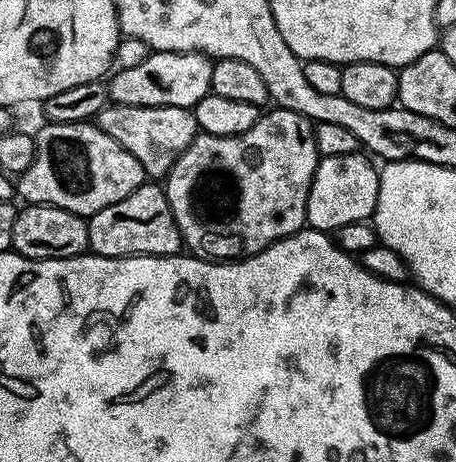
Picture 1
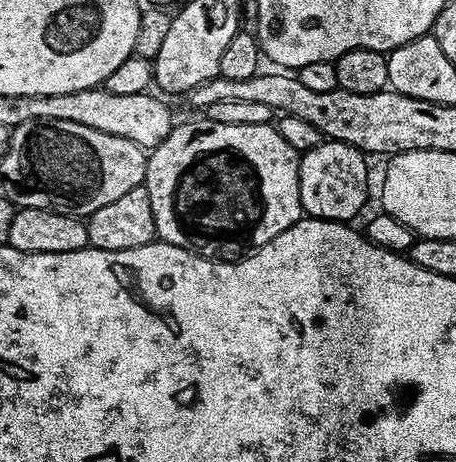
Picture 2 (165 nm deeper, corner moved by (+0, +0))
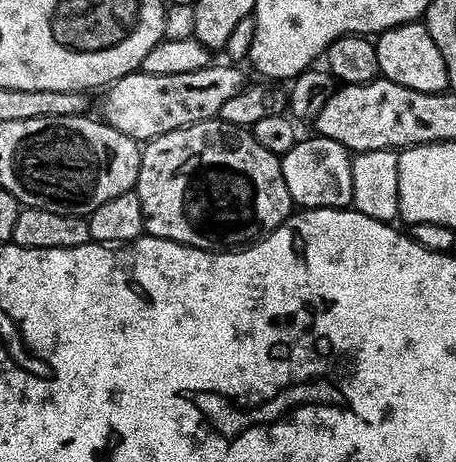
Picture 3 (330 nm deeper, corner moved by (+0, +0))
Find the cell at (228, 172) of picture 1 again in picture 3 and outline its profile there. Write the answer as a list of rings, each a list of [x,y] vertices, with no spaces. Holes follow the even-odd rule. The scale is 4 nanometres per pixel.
[[[219,118],[203,120],[197,124],[191,124],[189,128],[170,130],[158,138],[147,141],[140,153],[140,169],[138,170],[134,191],[138,194],[138,202],[142,202],[142,218],[144,219],[144,231],[147,235],[166,238],[179,244],[188,244],[191,248],[204,248],[207,252],[236,250],[241,246],[251,245],[253,242],[267,236],[268,233],[273,232],[278,226],[282,226],[282,222],[286,222],[294,212],[290,190],[286,190],[286,178],[282,178],[280,157],[270,154],[270,150],[266,150],[266,146],[260,145],[252,137],[251,131],[247,127],[231,124]]]

